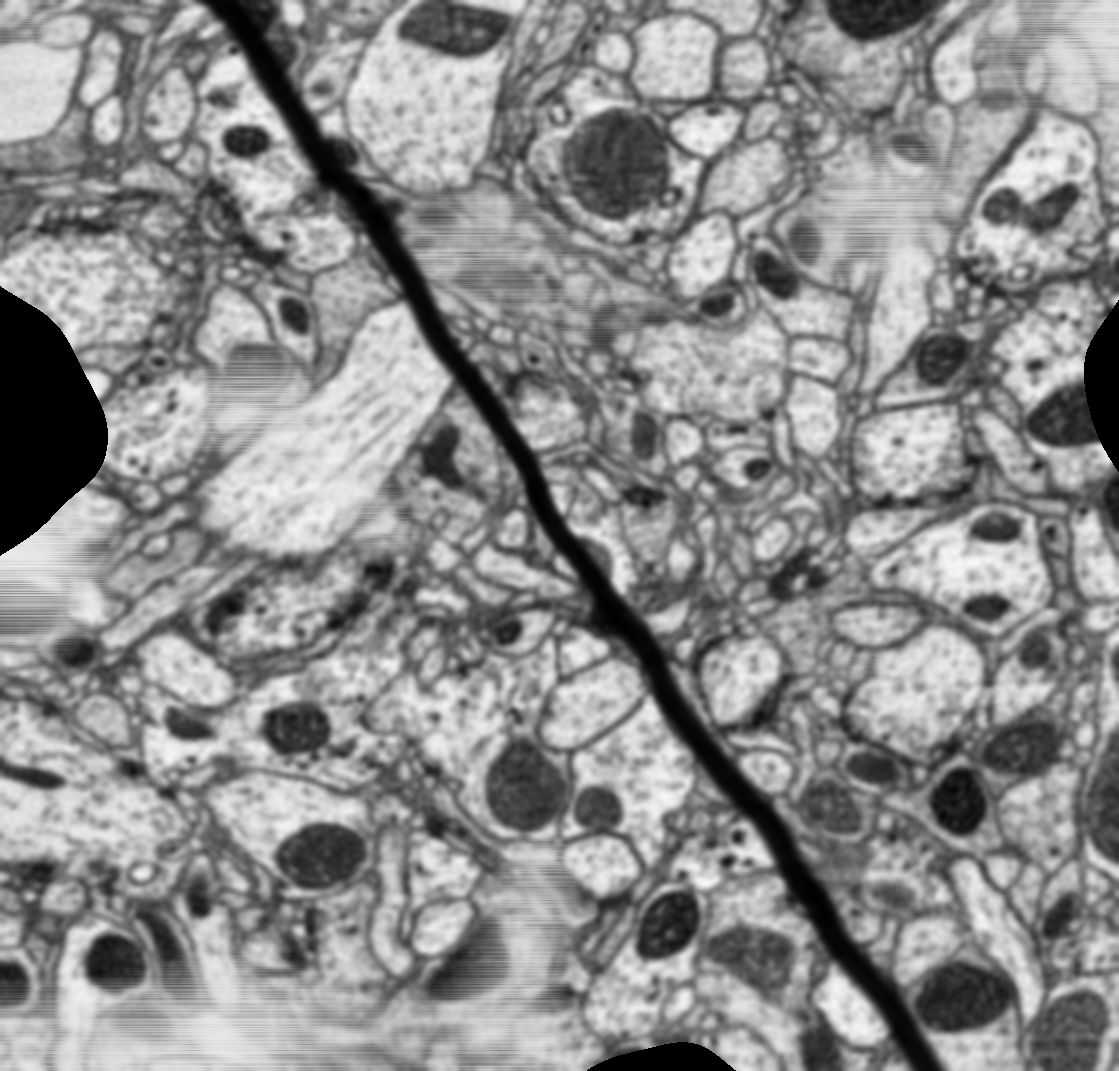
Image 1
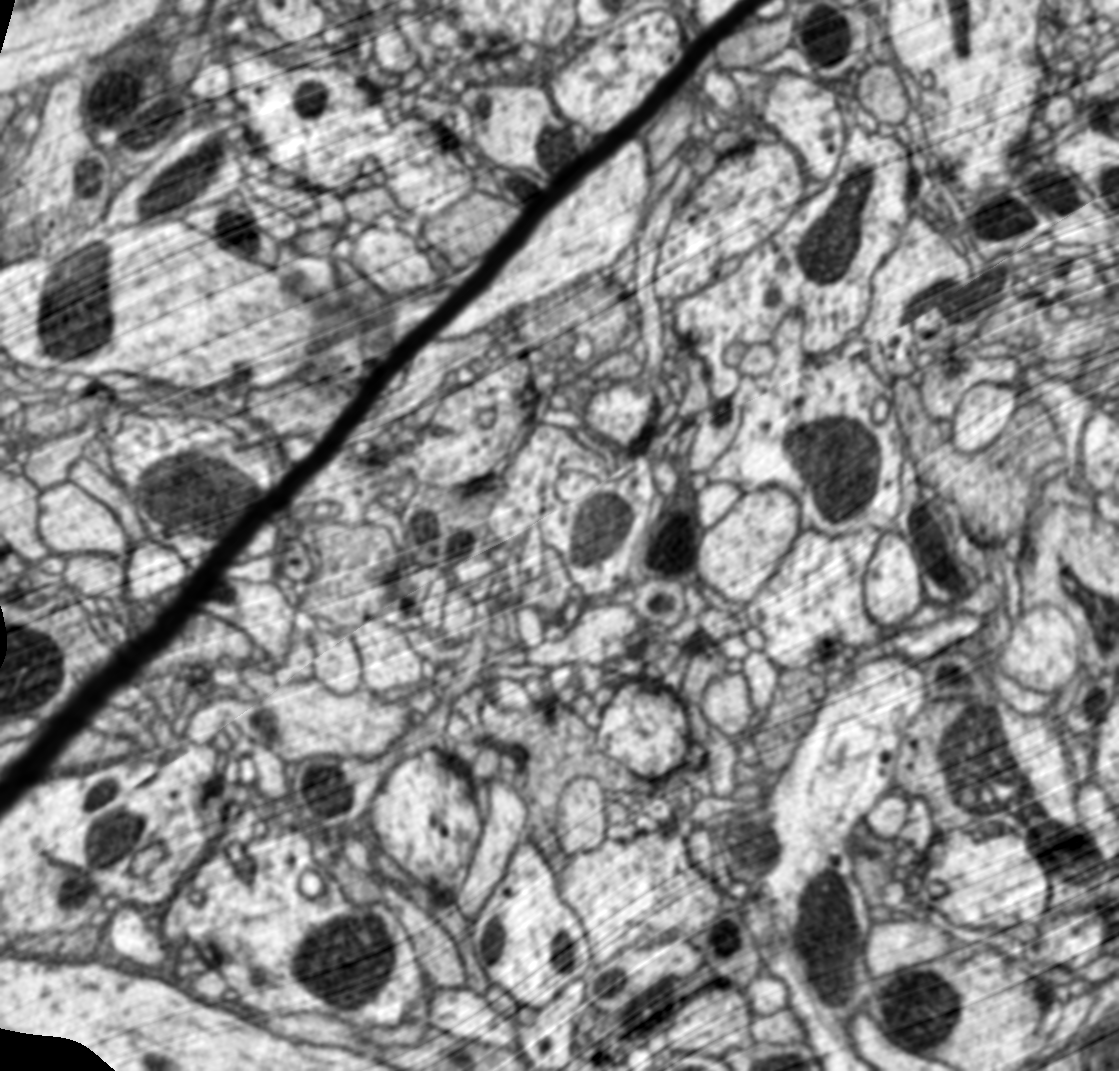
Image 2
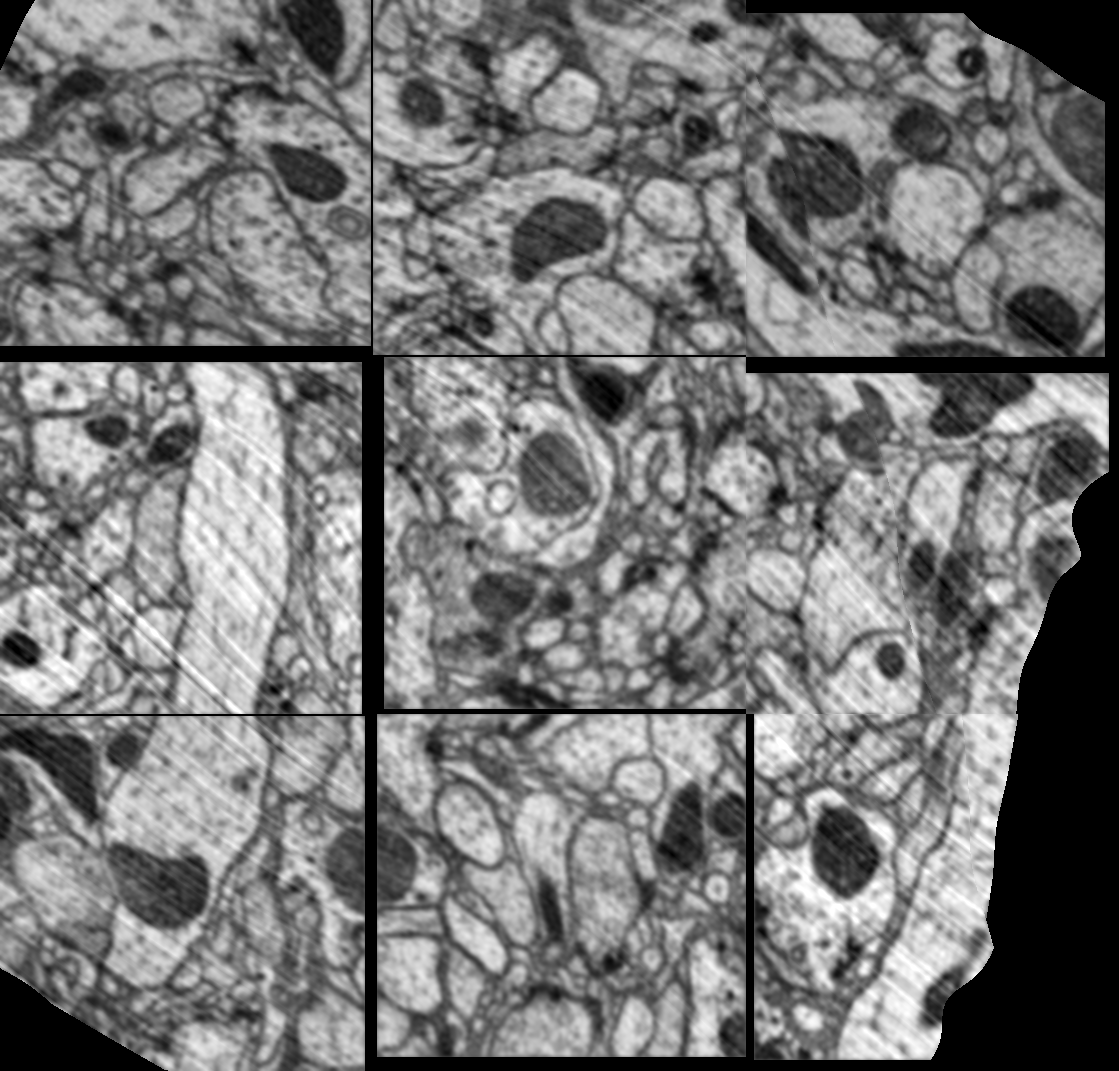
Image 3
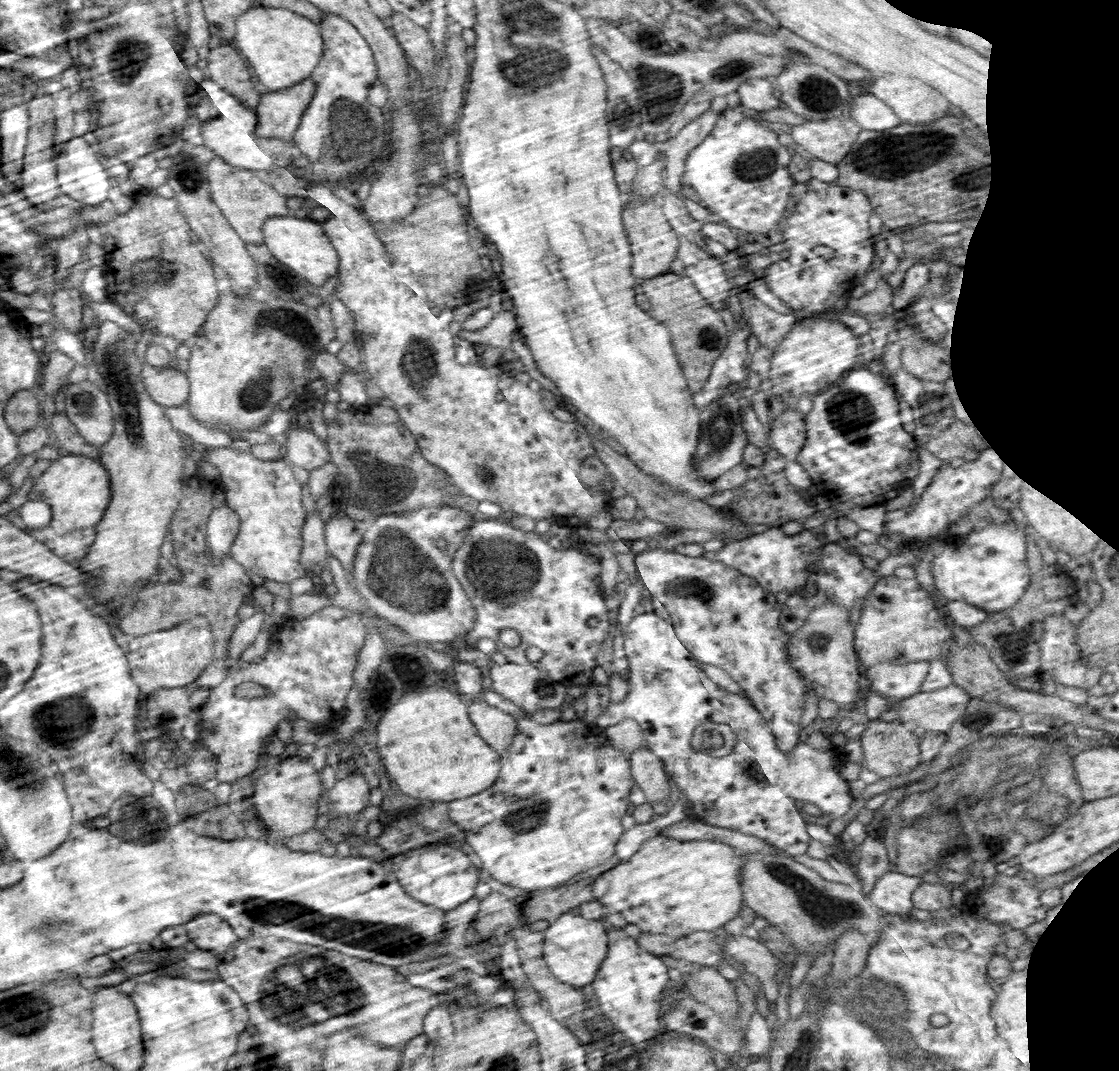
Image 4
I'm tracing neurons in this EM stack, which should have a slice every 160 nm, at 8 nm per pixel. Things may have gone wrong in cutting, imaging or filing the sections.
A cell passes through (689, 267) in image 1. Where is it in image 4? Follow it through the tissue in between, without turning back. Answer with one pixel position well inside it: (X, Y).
(300, 243)

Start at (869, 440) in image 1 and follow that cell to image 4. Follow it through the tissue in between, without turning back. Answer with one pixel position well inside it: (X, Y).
(77, 488)

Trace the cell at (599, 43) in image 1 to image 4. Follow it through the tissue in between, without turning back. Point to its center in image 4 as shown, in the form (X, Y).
(280, 113)

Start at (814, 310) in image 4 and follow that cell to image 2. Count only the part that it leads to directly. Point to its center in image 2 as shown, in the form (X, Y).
(392, 52)

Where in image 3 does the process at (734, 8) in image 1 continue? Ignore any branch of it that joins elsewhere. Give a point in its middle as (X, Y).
(336, 1032)

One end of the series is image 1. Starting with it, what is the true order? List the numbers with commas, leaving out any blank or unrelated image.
1, 2, 3, 4

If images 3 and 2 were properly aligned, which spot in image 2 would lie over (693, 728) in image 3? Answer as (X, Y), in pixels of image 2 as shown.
(397, 734)

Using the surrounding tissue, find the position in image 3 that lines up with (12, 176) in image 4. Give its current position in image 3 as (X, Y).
(688, 1044)

